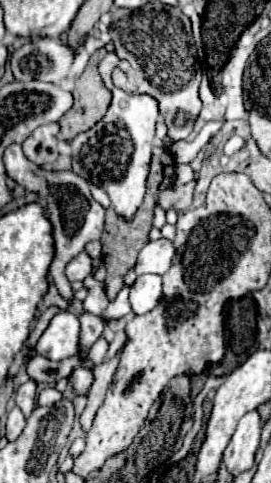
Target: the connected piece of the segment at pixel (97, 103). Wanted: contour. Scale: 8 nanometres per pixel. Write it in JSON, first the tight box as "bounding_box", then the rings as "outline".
{"bounding_box":[58,48,110,140],"outline":[[[100,48],[90,56],[90,62],[82,76],[76,80],[72,90],[74,106],[58,120],[60,140],[72,140],[76,134],[92,128],[98,120],[102,120],[104,112],[110,104],[110,90],[104,86],[98,74],[98,62],[106,56],[106,50]]]}

